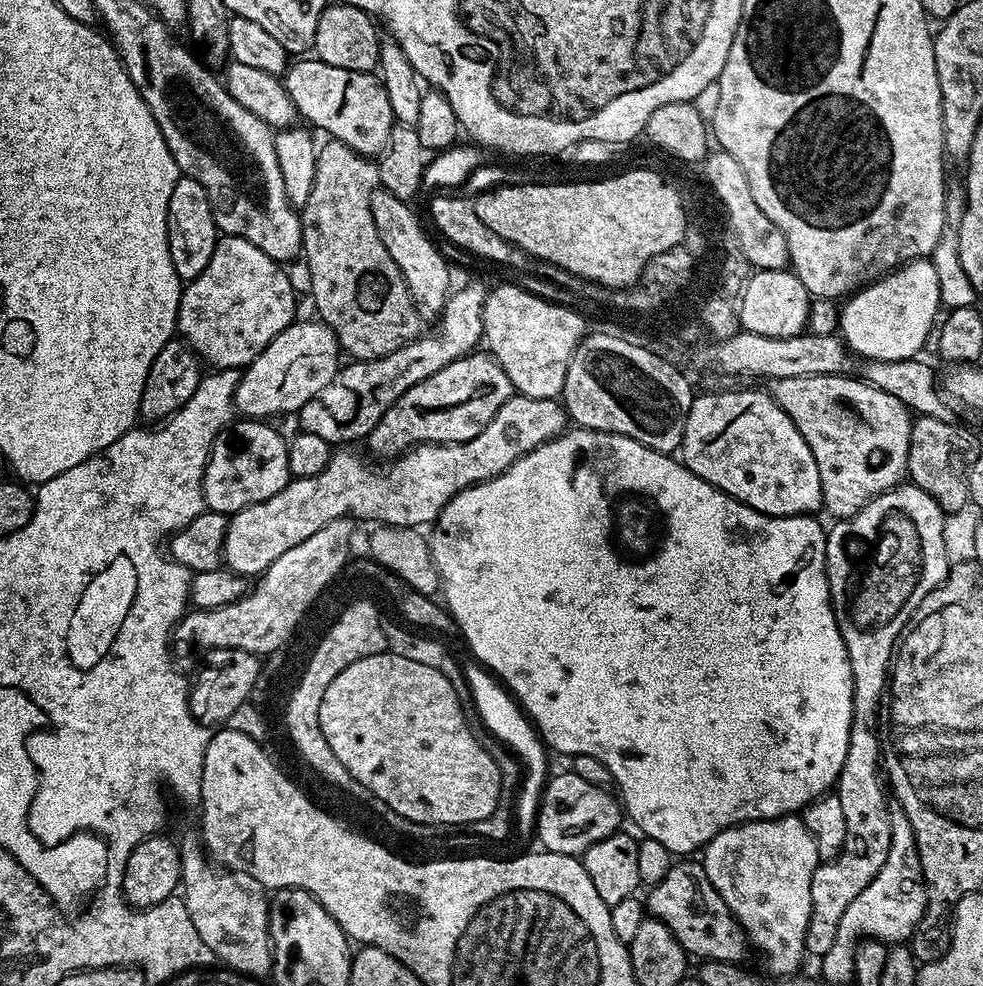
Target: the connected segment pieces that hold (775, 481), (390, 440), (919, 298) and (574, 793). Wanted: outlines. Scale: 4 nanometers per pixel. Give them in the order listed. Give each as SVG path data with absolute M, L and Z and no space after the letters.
M740 388L737 392L697 395L690 406L678 452L682 463L694 474L698 474L698 478L710 482L727 496L732 496L762 514L806 516L821 511L824 495L818 478L818 462L814 462L814 454L810 454L810 446L806 446L806 438L802 438L798 426L794 426L782 406L778 406L778 402L774 402L767 391L755 392L752 388Z
M473 351L461 360L450 362L450 366L438 370L438 374L418 382L418 386L410 386L410 390L382 414L378 426L367 436L366 445L373 457L395 458L417 444L466 442L474 438L474 434L482 434L486 422L498 414L498 406L513 394L510 378L506 378L506 370L498 366L496 359L487 351Z
M931 259L911 260L909 264L897 268L895 272L889 272L876 283L847 297L845 304L848 305L840 308L838 332L847 344L849 352L864 360L911 360L921 355L920 351L923 350L928 335L929 340L933 335L934 325L942 312L938 274L934 274Z
M564 770L561 776L553 775L544 785L536 820L536 832L545 849L549 852L579 857L594 842L613 836L621 827L622 804L615 795L608 793L607 787L586 782L570 770Z

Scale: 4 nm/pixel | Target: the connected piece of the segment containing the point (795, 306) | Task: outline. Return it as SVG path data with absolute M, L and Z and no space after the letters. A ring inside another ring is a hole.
M756 270L749 275L740 299L740 326L743 331L762 334L770 338L790 338L801 335L808 327L810 297L806 286L795 272L778 270Z

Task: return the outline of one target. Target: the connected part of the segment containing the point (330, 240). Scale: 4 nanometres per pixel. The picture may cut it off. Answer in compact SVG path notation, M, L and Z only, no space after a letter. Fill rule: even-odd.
M329 139L328 144L321 143L316 153L316 173L314 174L314 190L310 190L310 198L304 203L302 215L300 218L300 229L302 230L302 260L308 263L308 284L312 287L312 300L316 303L315 315L319 317L323 323L328 325L336 336L337 342L340 343L341 349L345 353L349 352L352 360L373 360L374 358L382 358L386 354L390 354L394 350L398 350L402 346L406 346L411 340L416 339L422 332L422 321L420 315L416 312L414 302L408 293L406 282L402 278L402 274L398 270L398 266L394 266L394 258L390 258L390 250L386 250L386 246L382 246L382 238L378 238L378 230L374 226L374 214L370 214L370 198L380 188L380 169L369 157L360 156L354 150L350 150L350 146L346 146L342 142Z

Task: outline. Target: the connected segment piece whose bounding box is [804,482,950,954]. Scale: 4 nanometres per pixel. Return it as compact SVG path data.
M911 482L876 496L858 514L846 516L835 521L833 528L827 529L826 535L826 570L828 571L828 593L832 599L832 609L850 658L852 671L852 729L850 746L846 750L846 762L840 771L840 778L834 785L834 794L842 802L843 817L846 818L846 838L841 852L835 860L821 863L814 870L814 882L810 886L812 913L810 926L806 926L805 949L809 953L823 954L830 950L838 922L846 911L846 906L874 882L874 874L882 870L886 854L890 851L890 796L886 791L886 780L882 775L882 740L876 736L876 715L880 712L880 699L885 699L886 685L890 680L892 657L898 647L900 635L912 619L914 610L922 606L922 598L943 584L950 575L948 544L944 541L944 513L938 502L926 490Z

